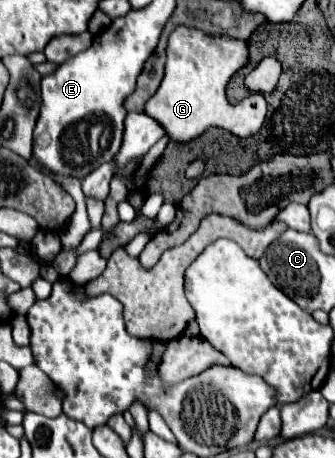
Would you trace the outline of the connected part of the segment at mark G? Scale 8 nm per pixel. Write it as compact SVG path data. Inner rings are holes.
M176 27L168 39L166 55L166 75L160 89L144 105L144 113L162 125L170 141L184 145L200 137L208 127L222 127L238 137L252 137L260 131L266 113L240 113L224 95L224 83L246 63L248 49L244 41L208 37L198 29Z

